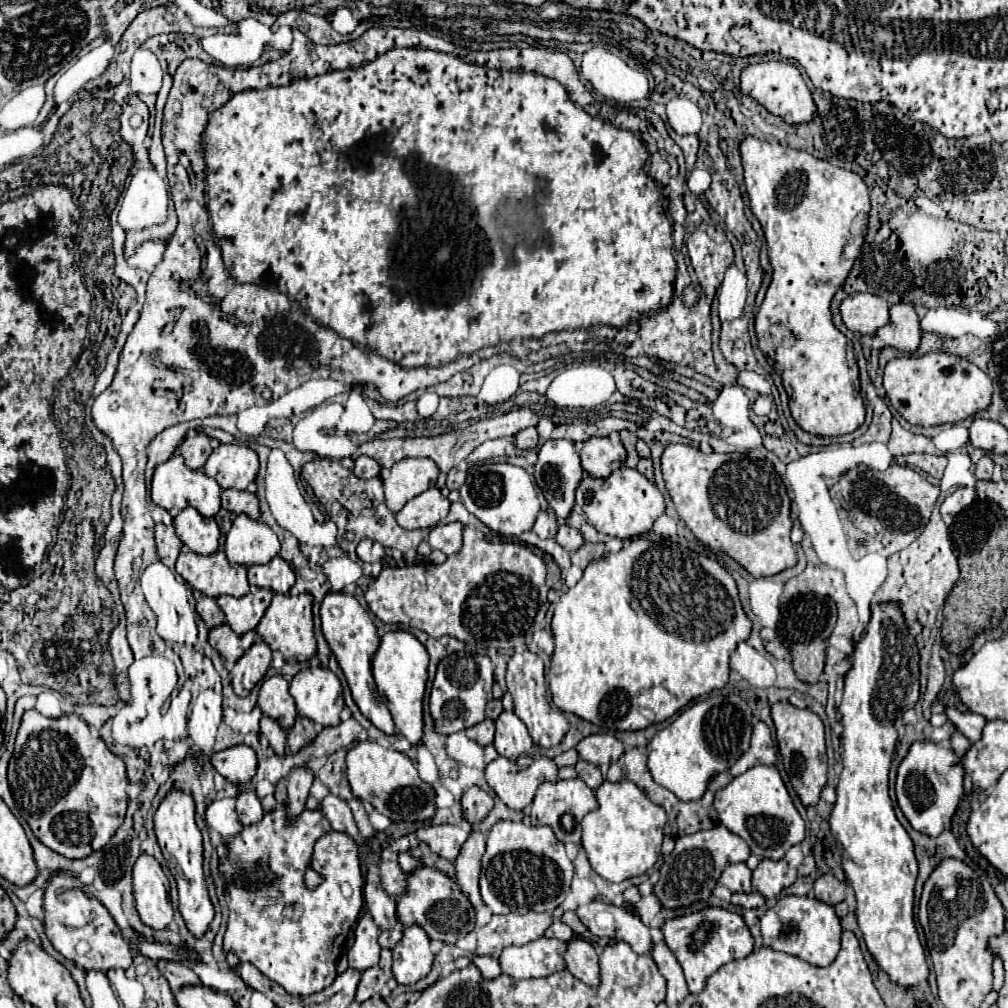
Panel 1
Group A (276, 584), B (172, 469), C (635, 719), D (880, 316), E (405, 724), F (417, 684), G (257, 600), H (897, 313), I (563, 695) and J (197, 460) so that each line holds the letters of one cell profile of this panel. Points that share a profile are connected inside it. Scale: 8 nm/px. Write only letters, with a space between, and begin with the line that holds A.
A
B
C I
D
E F
G
H
J

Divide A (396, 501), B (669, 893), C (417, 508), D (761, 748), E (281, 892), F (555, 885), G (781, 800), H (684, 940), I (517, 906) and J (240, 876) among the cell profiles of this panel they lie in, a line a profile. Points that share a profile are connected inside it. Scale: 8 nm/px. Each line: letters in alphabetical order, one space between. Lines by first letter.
A
B
C
D
E J
F I
G
H

